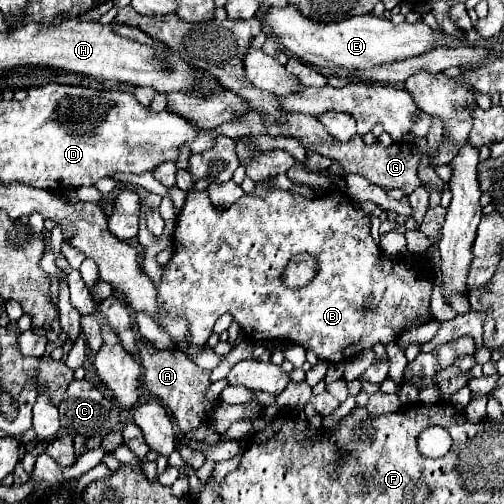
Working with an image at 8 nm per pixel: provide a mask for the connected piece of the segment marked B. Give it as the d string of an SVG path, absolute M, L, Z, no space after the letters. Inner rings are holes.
M270 179L266 181L260 181L256 183L256 191L252 195L242 195L234 205L230 205L228 209L220 209L220 207L214 207L210 205L210 195L208 191L188 191L188 197L186 197L186 203L178 215L178 223L176 223L176 229L174 229L174 255L170 259L170 263L164 267L164 273L162 273L162 279L160 283L156 285L156 291L158 291L158 305L160 305L160 315L162 317L182 317L188 321L190 329L188 329L188 335L186 335L186 341L190 345L204 345L208 341L208 337L212 335L212 327L216 323L216 319L224 313L230 313L236 323L244 329L244 333L252 339L252 341L264 341L264 343L270 343L270 341L280 341L280 339L286 339L286 341L294 341L306 349L312 349L320 361L330 361L330 363L340 363L344 359L350 359L366 349L372 349L374 343L390 343L394 341L400 331L406 331L408 327L418 327L420 325L420 319L426 317L430 319L430 293L432 293L432 279L430 277L424 277L420 269L412 267L412 265L406 265L406 263L396 263L396 261L390 261L386 259L386 255L380 251L380 245L374 243L372 235L370 235L370 223L368 223L368 213L364 213L362 209L354 207L350 203L348 197L344 197L342 193L328 193L324 197L318 197L318 199L308 199L308 197L302 197L298 193L290 193L290 191L280 191L280 189L274 189ZM296 253L310 253L314 257L318 257L320 261L320 271L318 275L314 277L312 283L308 283L306 287L302 289L288 289L284 283L282 283L282 273L284 273L284 267L286 263L296 255Z

